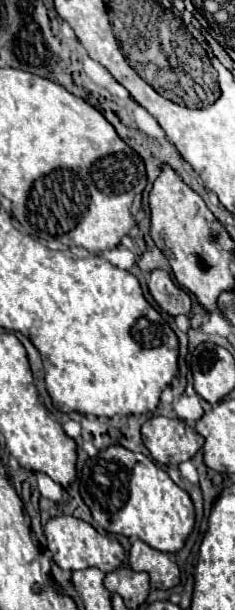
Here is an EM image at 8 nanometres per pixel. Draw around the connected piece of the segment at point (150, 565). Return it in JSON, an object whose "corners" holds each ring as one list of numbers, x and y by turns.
{"corners":[[133,541,129,551,129,565,133,571,145,571,151,577,151,587,171,589,179,583,179,567,167,553,149,547,143,541]]}

